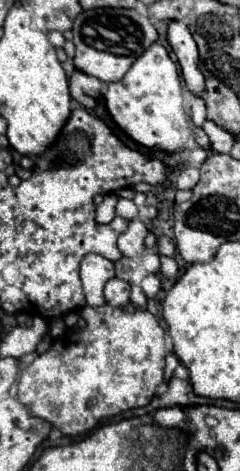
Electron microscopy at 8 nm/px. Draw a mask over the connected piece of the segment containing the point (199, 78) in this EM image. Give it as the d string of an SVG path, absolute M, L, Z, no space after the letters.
M171 20L167 26L167 42L177 56L187 88L199 96L205 96L205 78L199 70L199 50L187 24Z

